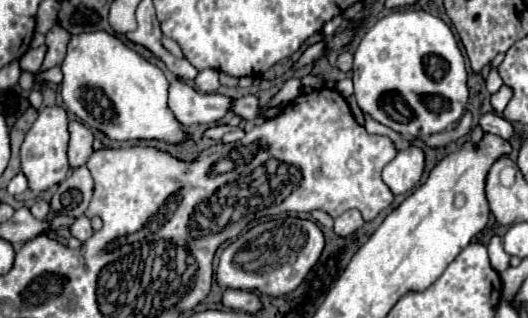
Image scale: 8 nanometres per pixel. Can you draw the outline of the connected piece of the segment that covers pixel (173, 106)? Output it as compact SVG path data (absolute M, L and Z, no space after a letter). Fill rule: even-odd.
M178 77L168 87L168 107L184 127L216 123L230 111L230 101L230 97L218 93L200 93Z

